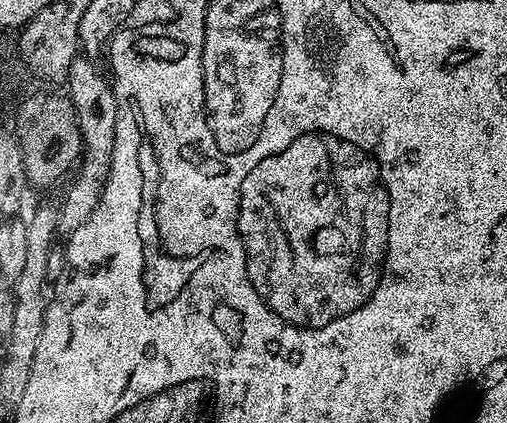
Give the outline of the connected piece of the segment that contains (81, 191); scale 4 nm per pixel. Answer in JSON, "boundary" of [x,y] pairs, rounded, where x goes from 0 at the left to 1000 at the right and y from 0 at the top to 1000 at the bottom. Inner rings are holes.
{"boundary":[[[154,147],[146,154],[144,215],[176,352],[170,355],[170,395],[162,418],[154,423],[146,454],[138,459],[138,475],[130,482],[122,522],[124,544],[146,544],[146,534],[164,525],[164,515],[178,504],[178,489],[185,487],[191,440],[199,440],[201,421],[207,418],[211,376],[221,376],[233,281],[233,239],[225,225],[223,201],[201,194],[170,147]]]}

